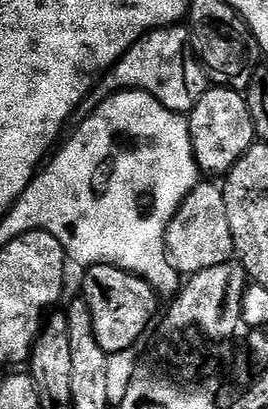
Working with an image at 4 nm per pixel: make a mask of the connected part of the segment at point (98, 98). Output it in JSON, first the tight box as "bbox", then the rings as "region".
{"bbox":[79,27,210,117],"region":[[[188,27],[157,28],[133,43],[125,55],[94,83],[83,98],[79,112],[82,117],[91,115],[116,92],[146,92],[167,110],[188,114],[210,86],[204,66],[190,49]]]}

